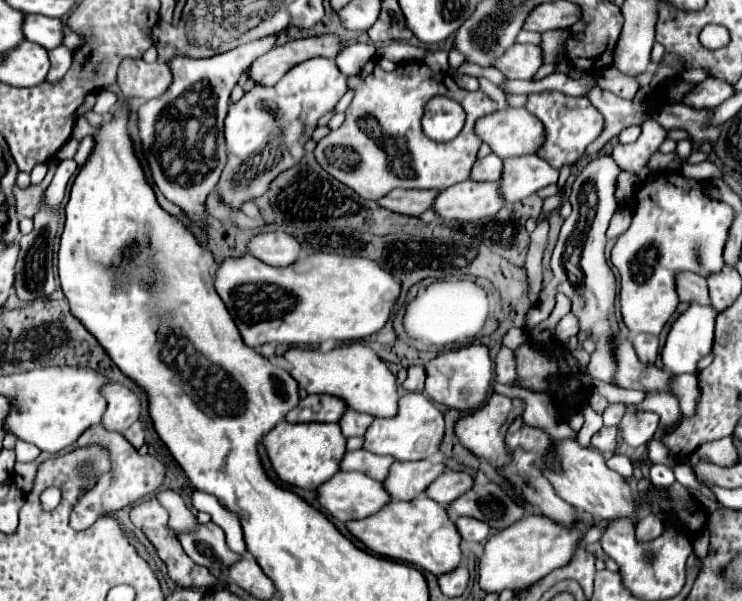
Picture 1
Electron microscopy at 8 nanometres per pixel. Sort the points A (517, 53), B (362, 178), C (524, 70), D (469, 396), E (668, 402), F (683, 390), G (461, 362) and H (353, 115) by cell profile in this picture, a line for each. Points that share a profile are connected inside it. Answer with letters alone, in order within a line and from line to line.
A C
B H
D G
E
F

